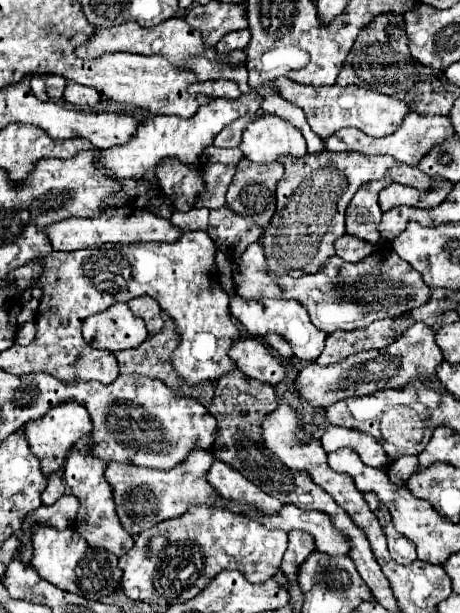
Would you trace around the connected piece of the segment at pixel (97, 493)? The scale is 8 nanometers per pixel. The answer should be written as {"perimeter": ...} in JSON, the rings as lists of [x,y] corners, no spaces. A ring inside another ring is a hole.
{"perimeter":[[[86,436],[70,450],[68,462],[64,466],[64,482],[70,486],[72,494],[80,500],[80,508],[78,508],[78,516],[76,516],[76,530],[84,536],[84,540],[92,548],[106,548],[108,552],[122,556],[122,554],[126,554],[126,550],[130,550],[130,546],[134,546],[134,538],[122,528],[122,524],[118,520],[110,484],[104,480],[106,462],[102,462],[98,458],[90,458],[90,454],[86,450],[88,446],[90,446],[90,438]]]}

